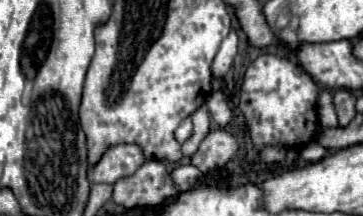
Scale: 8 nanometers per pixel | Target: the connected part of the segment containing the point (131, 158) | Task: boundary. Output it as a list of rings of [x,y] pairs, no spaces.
[[[135,144],[111,146],[95,168],[89,168],[89,182],[115,184],[119,178],[135,174],[135,170],[145,162],[143,148]]]

